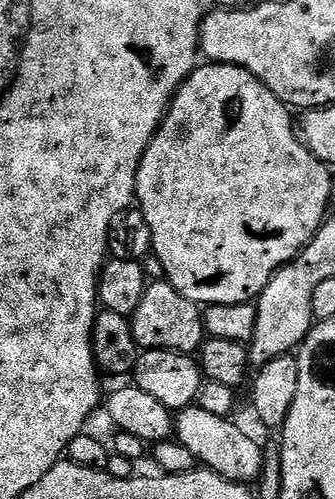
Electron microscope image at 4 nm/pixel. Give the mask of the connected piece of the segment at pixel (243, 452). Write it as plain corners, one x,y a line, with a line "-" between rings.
199,403
189,405
175,414
174,437
186,447
203,468
214,471
228,481
252,483
257,480
264,466
265,450
258,443
238,431
235,420
202,411

